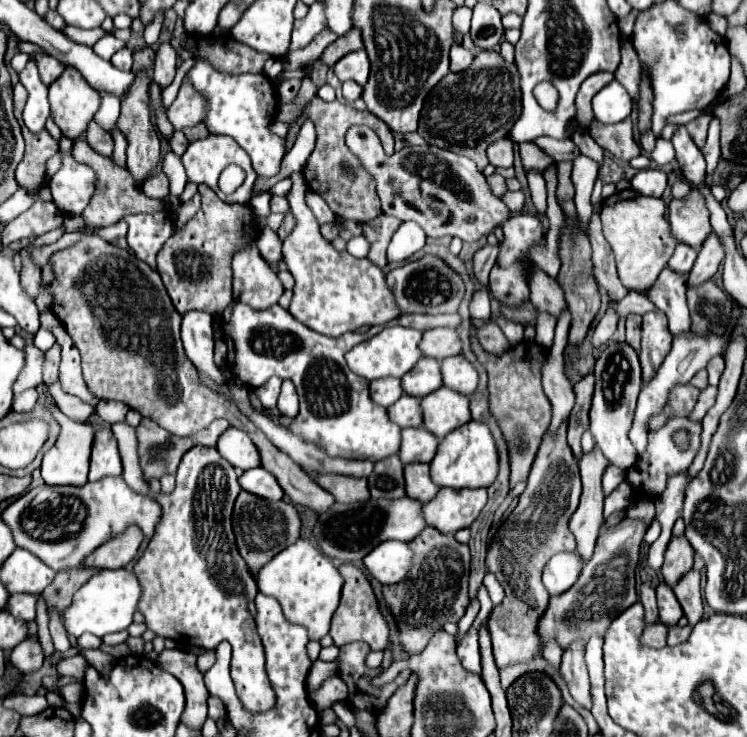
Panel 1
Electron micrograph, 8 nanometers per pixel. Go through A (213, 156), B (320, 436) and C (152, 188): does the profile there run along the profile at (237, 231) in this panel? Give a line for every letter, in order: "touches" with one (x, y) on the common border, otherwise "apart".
A: touches (219, 197)
B: touches (226, 306)
C: apart

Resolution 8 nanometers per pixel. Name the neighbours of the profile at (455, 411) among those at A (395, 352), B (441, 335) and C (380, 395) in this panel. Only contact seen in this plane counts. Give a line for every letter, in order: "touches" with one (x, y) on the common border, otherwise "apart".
A: apart
B: apart
C: apart

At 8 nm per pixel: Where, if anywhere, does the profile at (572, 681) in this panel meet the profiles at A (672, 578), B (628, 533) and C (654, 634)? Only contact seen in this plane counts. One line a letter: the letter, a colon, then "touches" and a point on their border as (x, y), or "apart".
A: apart
B: touches (575, 641)
C: apart

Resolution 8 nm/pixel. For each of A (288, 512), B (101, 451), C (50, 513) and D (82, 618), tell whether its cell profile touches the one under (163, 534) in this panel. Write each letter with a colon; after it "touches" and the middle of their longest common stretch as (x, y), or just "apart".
A: touches (235, 537)
B: touches (117, 448)
C: touches (151, 498)
D: touches (140, 587)

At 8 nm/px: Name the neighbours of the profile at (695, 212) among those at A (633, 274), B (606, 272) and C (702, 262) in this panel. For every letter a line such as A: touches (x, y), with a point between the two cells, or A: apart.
A: touches (669, 227)
B: apart
C: touches (704, 240)

